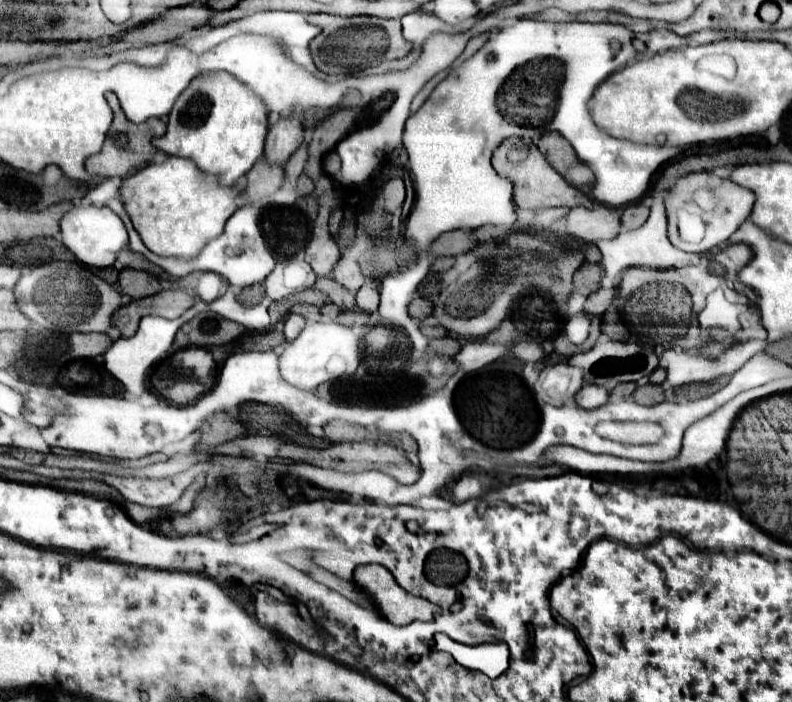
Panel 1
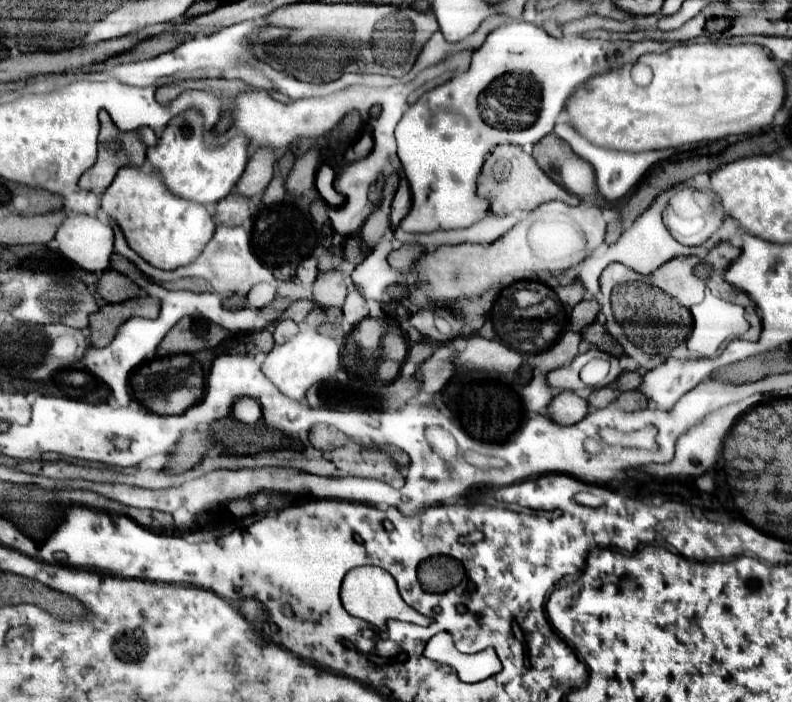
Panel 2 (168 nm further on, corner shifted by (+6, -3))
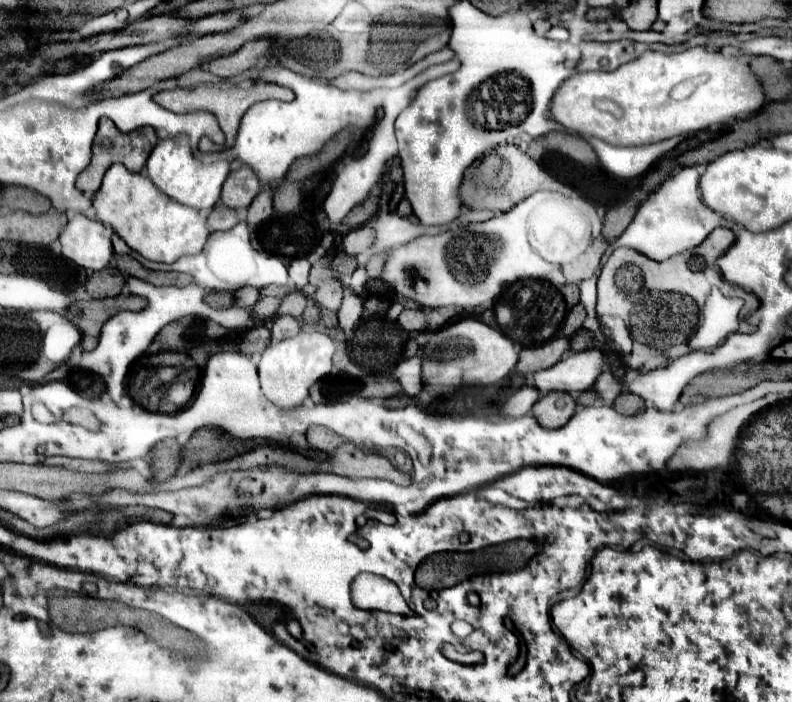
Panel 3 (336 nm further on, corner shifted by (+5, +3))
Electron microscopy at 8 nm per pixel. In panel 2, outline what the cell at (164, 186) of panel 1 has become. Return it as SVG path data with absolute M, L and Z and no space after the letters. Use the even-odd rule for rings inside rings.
M121 167L117 171L101 197L101 211L117 221L135 253L165 271L193 263L215 233L207 207L173 195L157 173L143 173L135 167Z

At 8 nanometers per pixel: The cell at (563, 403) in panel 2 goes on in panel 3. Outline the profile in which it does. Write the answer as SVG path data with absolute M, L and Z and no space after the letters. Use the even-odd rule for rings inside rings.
M554 391L554 393L548 393L544 397L540 397L536 401L536 405L532 407L532 415L536 417L536 421L548 429L554 429L556 425L564 425L568 423L568 419L574 415L576 411L576 399L570 395L570 393L560 393L560 391ZM558 399L564 399L564 409L558 409L554 403Z

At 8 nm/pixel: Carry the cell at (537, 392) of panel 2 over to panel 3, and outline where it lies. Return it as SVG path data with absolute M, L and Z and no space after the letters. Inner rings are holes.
M524 385L520 387L502 407L502 413L504 415L510 415L510 417L520 417L520 415L526 415L532 411L534 403L540 399L540 391L536 387L530 387L530 385Z

